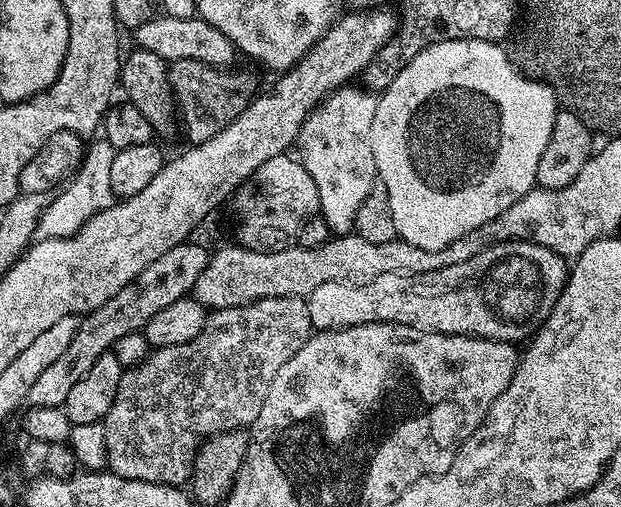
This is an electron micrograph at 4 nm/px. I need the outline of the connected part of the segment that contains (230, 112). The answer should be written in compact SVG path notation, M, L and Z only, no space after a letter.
M182 59L173 61L168 66L168 85L172 89L172 99L176 102L176 112L182 133L189 138L191 144L197 145L222 131L222 127L230 127L238 115L257 96L256 81L248 73L228 73L227 68L210 63L202 63L198 59Z

